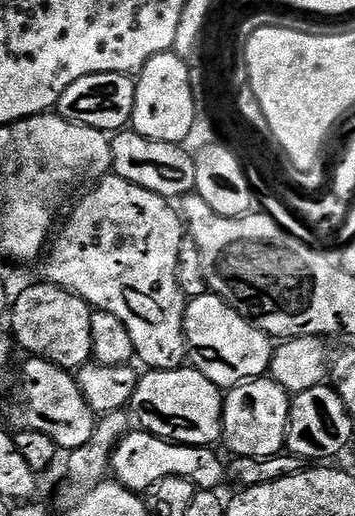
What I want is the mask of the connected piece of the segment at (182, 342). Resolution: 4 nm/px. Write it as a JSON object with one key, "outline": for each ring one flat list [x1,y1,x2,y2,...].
{"outline":[[114,175,104,177,102,181,98,182,94,187,88,188,87,191,88,193,76,203,75,210,71,213,71,218,63,225,63,230,61,230,61,225,61,228,54,234,53,240,50,242,49,252,42,262,42,265,44,264,43,273,47,276,44,278,50,284,61,287,70,293,76,293,81,299,87,301,87,304,91,306,92,310,100,309,101,311,109,311,109,315,117,315,117,319,121,319,121,323,125,323,125,331,129,331,129,339,133,339,136,358,140,362,143,360,147,364,146,368,148,370,180,368,189,357,187,352,187,336,183,330,185,298,177,283,177,263,179,262,181,243,185,236,185,222,180,210,176,206,174,209,171,206,174,204,168,198,157,195,153,191,145,191,145,187,137,187,133,183,129,183,125,179]]}

